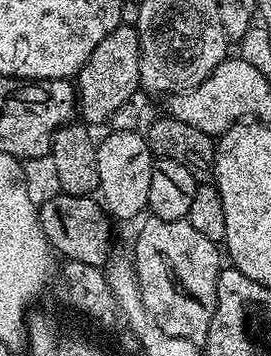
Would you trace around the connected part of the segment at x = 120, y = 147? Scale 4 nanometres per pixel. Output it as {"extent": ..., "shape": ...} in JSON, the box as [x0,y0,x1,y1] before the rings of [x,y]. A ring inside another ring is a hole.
{"extent":[97,129,153,222],"shape":[[[116,129],[108,134],[108,137],[104,141],[100,140],[97,145],[98,192],[103,193],[102,204],[116,222],[131,221],[139,212],[147,209],[153,154],[142,132],[134,129]]]}

